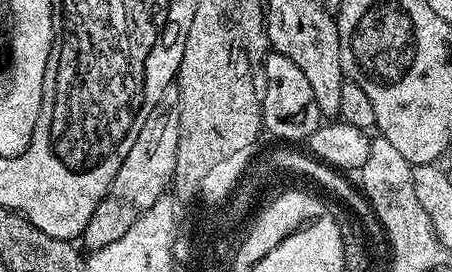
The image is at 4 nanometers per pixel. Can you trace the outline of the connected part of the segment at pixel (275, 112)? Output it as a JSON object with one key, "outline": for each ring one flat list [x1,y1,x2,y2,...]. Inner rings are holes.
{"outline":[[269,50,262,64,262,98,260,100,260,116,264,119,264,131,276,139,300,139,306,141,319,129,322,116,318,109,318,101,314,101,314,92,310,81,290,61,290,57,282,57,282,53]]}

